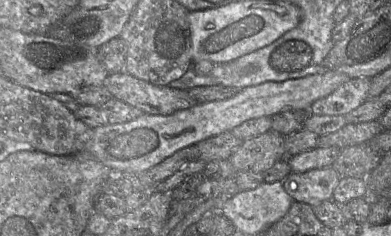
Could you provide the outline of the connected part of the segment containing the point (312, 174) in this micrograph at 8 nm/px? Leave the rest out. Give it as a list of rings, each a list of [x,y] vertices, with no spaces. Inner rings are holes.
[[[332,167],[291,173],[283,180],[284,189],[293,201],[318,205],[333,199],[333,193],[342,177]]]

